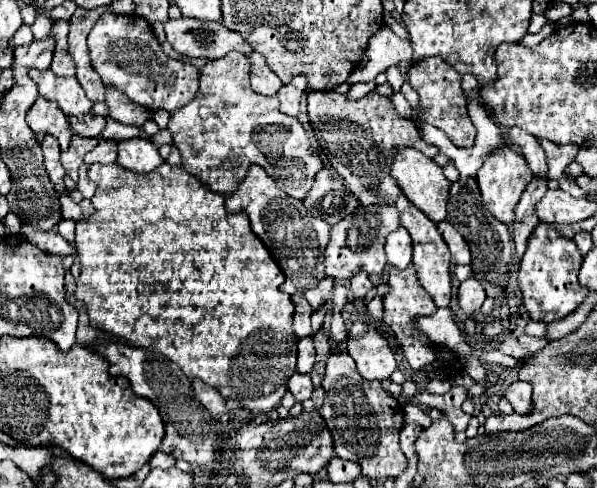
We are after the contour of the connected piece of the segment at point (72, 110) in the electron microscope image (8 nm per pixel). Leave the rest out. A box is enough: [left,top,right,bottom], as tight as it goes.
[29,70,93,118]

